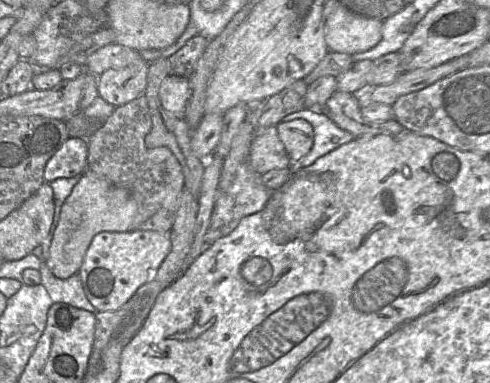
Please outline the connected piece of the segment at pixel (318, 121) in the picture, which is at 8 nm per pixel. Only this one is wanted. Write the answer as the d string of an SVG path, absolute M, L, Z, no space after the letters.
M305 108L287 115L281 122L296 119L303 119L311 124L314 132L314 143L307 155L299 161L291 162L291 170L298 170L312 165L318 158L355 138L350 132L338 127L319 109Z

